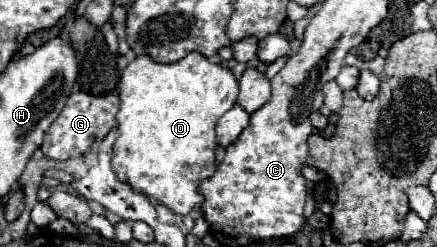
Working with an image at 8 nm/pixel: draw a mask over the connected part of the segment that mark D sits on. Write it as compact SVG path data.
M191 52L173 64L159 64L149 56L137 56L123 70L119 82L121 106L117 122L121 136L113 146L113 172L117 172L119 180L125 180L125 184L137 188L137 192L157 200L175 214L189 214L203 202L199 184L215 172L215 124L237 102L237 94L239 84L233 72L221 64L209 62L199 52Z

